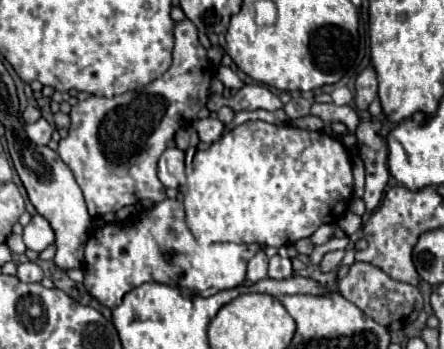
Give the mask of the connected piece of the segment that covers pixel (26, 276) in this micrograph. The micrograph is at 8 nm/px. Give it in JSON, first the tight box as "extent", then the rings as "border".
{"extent":[17,261,43,283],"border":[[[27,261],[27,263],[21,263],[19,269],[17,269],[17,277],[23,281],[23,283],[33,283],[33,281],[41,281],[43,279],[43,271],[37,263],[33,261]]]}

